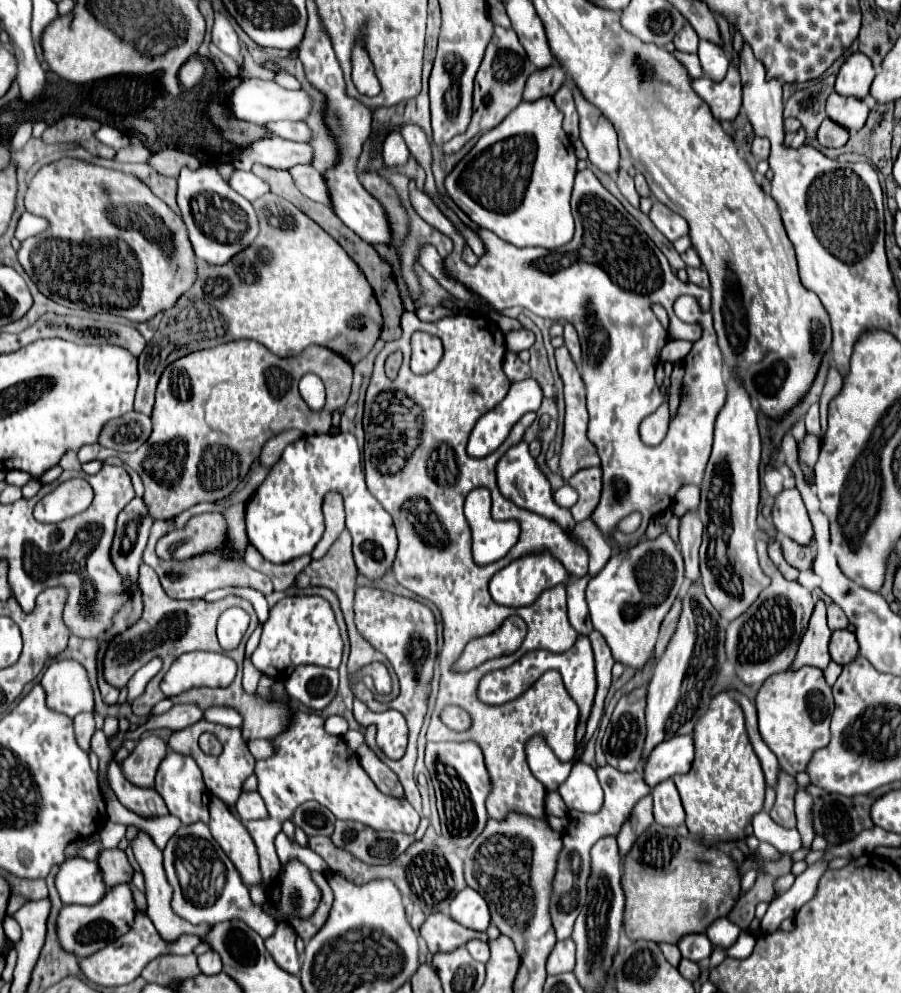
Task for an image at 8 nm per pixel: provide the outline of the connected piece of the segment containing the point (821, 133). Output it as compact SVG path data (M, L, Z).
M826 117L816 133L816 141L824 147L842 147L848 141L848 131L844 131L842 125L836 125L832 119Z

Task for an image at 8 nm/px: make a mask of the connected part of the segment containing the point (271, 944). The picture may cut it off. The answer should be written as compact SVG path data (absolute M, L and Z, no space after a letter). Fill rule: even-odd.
M278 923L276 933L266 939L268 945L268 953L274 957L276 965L280 965L284 971L298 975L300 973L300 961L298 961L298 953L294 947L296 941L296 933L288 923Z

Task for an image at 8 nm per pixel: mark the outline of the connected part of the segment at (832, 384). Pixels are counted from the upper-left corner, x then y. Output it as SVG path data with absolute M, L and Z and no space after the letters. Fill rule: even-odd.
M830 367L826 385L824 385L824 391L822 391L822 397L819 400L820 424L823 434L828 428L828 405L840 393L840 389L842 389L842 377L836 371L836 367Z

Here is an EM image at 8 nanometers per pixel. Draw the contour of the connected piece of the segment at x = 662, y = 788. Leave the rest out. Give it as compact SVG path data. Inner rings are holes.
M672 779L656 785L654 795L654 819L664 827L678 827L684 823L684 807L678 795L678 789Z

